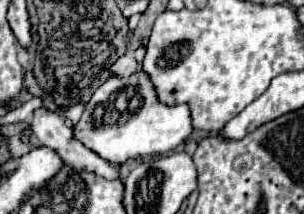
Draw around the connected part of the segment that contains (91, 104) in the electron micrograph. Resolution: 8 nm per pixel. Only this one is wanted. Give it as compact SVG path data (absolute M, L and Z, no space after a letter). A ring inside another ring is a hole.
M111 78L103 86L99 86L93 92L91 100L87 102L81 120L73 126L73 138L77 138L83 146L87 146L89 150L93 150L101 158L105 158L109 162L115 162L115 164L123 164L123 162L127 162L131 158L137 160L137 158L167 154L167 152L175 150L179 144L183 144L183 140L193 132L189 106L187 104L165 106L165 104L157 102L157 98L155 98L155 94L153 94L151 88L147 92L139 94L141 96L141 106L131 114L129 120L105 126L103 122L99 122L99 120L93 118L95 110L99 108L99 104L105 104L113 92L121 92L127 86L129 86L129 80L117 80L117 78Z

